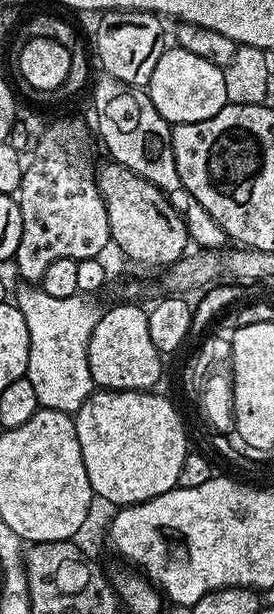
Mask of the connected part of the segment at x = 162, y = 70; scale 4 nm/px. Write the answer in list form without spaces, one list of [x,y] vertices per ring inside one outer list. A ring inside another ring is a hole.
[[[178,45],[162,52],[162,60],[158,60],[154,67],[154,76],[150,76],[146,89],[154,108],[158,108],[160,115],[170,124],[210,120],[214,112],[222,112],[222,108],[229,105],[223,69]]]

